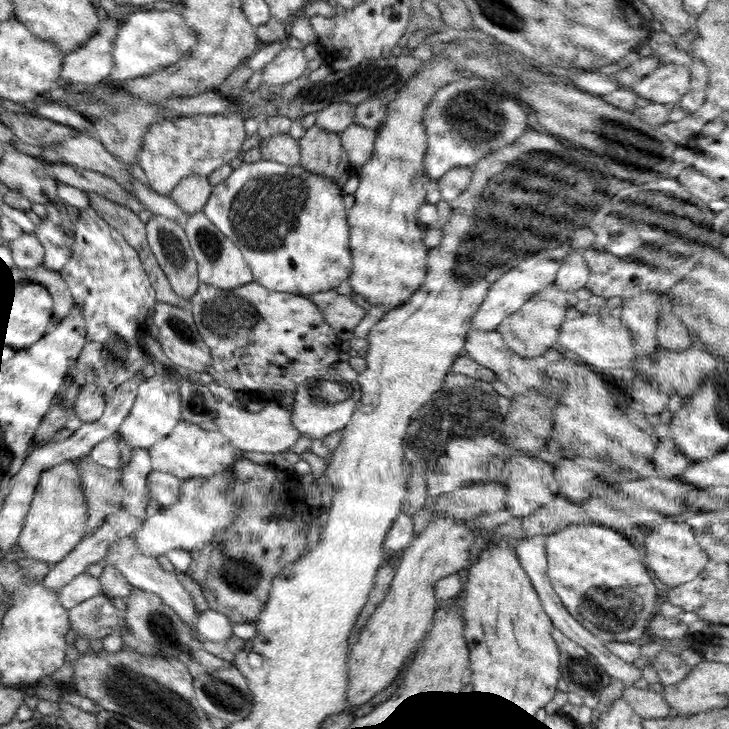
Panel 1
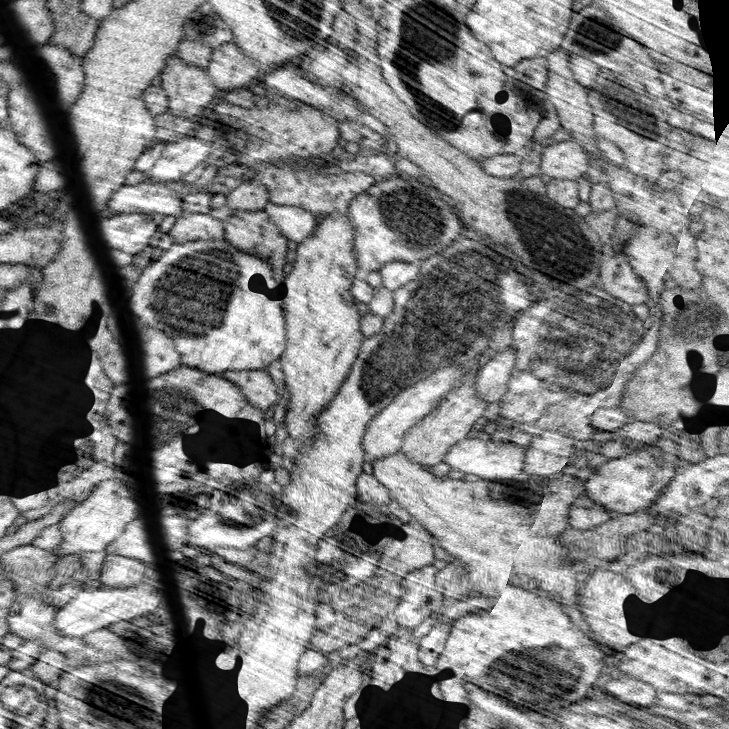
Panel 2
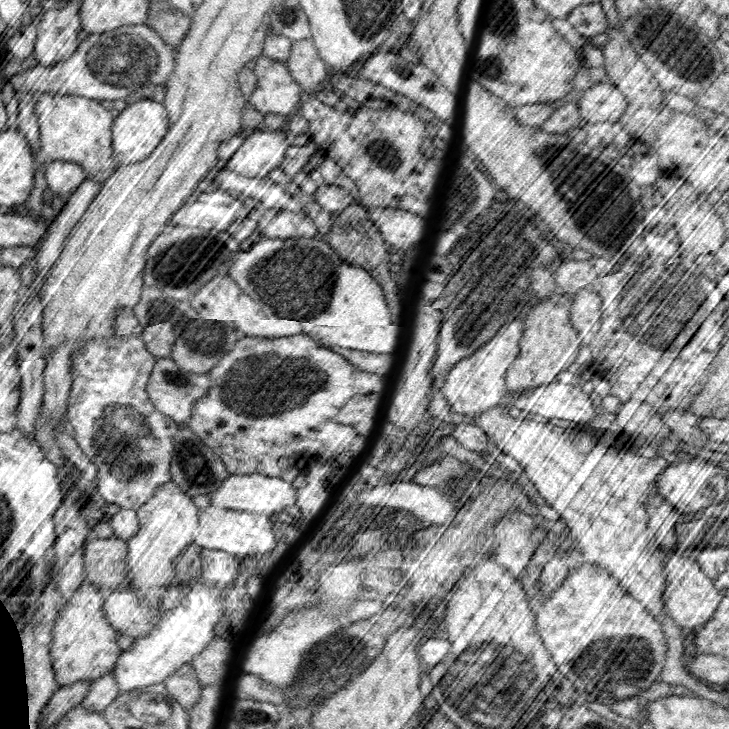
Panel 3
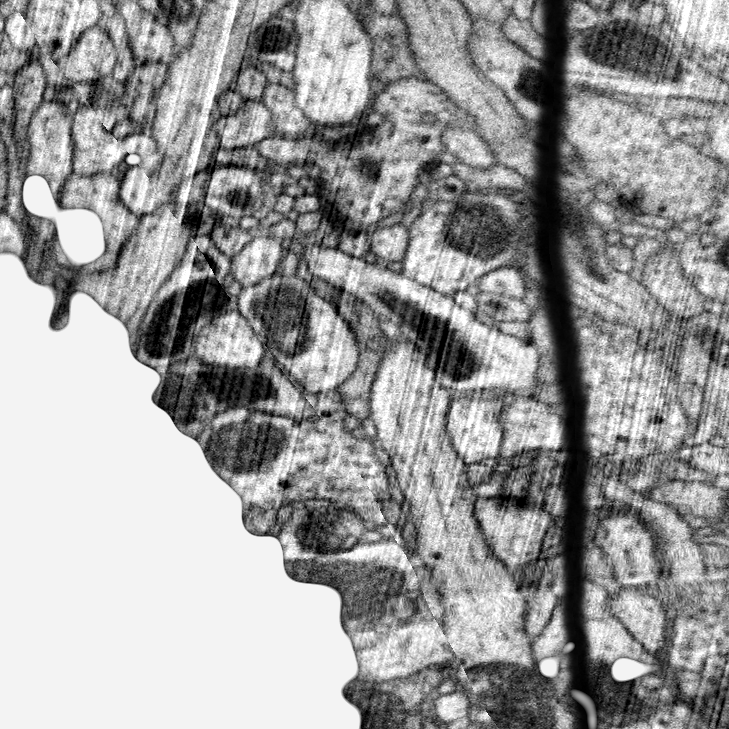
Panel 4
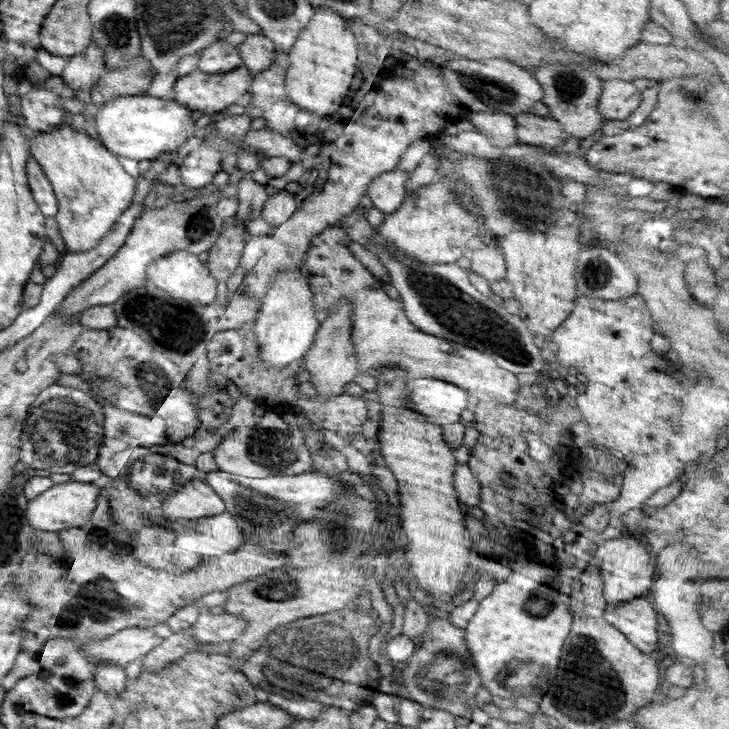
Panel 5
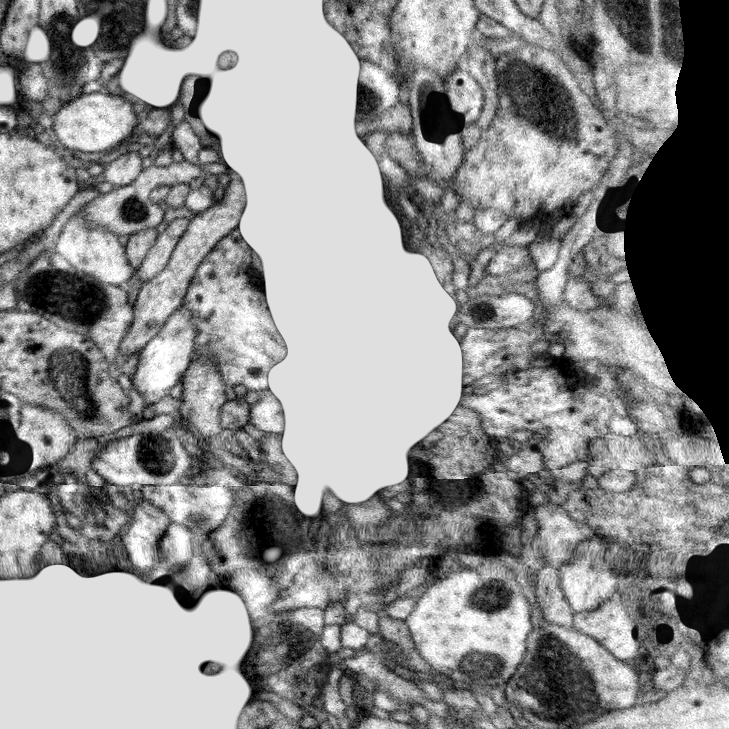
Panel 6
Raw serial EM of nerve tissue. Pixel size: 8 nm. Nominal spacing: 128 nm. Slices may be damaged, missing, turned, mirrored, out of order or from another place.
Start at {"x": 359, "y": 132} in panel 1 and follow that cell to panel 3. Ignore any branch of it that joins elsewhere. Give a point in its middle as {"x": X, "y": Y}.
{"x": 400, "y": 229}

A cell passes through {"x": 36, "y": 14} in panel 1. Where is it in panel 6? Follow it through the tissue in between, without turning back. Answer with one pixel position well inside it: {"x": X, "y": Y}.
{"x": 26, "y": 188}

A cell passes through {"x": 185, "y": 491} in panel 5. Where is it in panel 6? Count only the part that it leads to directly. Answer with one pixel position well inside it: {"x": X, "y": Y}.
{"x": 141, "y": 547}

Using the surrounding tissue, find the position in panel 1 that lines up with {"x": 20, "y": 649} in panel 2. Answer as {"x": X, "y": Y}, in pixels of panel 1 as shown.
{"x": 93, "y": 573}

